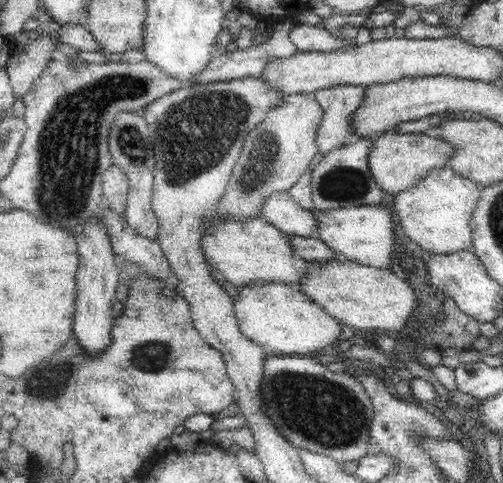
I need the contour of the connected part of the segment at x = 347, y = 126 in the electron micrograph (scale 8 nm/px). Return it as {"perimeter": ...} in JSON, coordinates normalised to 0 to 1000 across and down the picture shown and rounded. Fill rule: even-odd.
{"perimeter":[[[662,178],[620,193],[638,224],[636,257],[626,273],[626,300],[638,327],[660,311],[692,302],[704,286],[704,236],[724,211],[722,178]]]}

